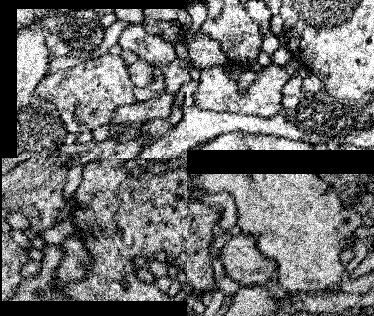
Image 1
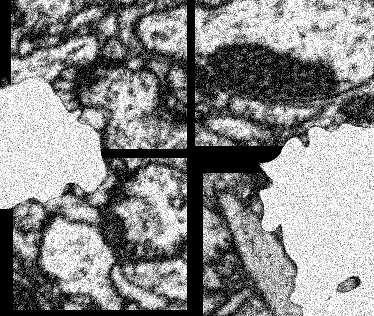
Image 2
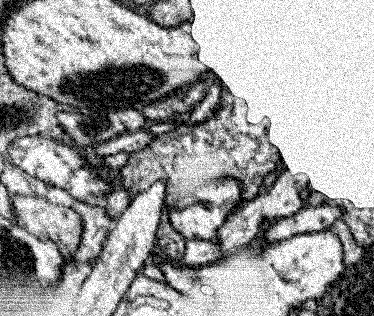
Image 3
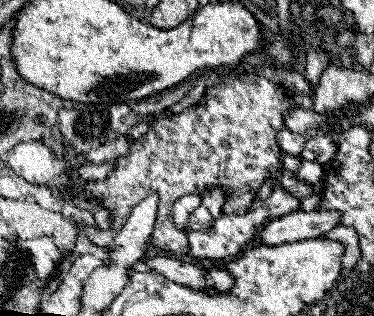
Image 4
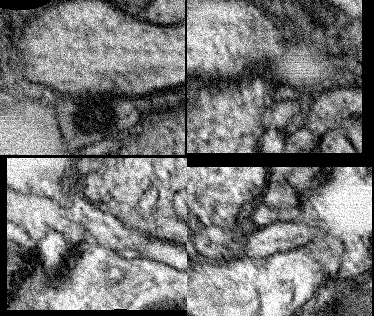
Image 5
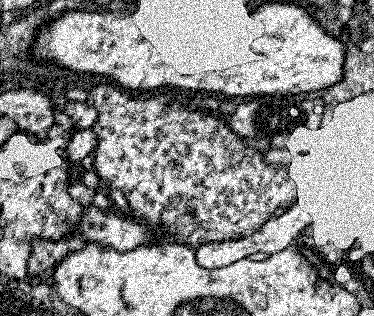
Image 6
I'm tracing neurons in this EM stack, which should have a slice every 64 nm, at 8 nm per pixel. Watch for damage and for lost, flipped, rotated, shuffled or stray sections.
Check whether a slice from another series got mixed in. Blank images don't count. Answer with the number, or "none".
1

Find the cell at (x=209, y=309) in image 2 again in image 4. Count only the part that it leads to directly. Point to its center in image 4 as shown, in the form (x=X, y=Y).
(x=215, y=280)

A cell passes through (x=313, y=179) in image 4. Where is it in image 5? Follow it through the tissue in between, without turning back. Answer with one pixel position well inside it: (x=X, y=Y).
(x=300, y=178)

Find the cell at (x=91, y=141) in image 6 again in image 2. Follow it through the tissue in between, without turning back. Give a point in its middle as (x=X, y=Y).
(x=92, y=119)

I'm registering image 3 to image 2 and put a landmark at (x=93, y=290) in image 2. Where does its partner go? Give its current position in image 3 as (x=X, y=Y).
(x=291, y=297)

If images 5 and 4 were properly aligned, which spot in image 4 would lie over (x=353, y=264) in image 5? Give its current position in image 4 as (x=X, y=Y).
(x=366, y=261)

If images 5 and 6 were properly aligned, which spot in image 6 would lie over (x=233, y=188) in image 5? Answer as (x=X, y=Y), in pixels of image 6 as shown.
(x=123, y=170)

